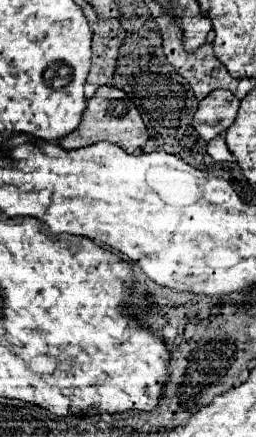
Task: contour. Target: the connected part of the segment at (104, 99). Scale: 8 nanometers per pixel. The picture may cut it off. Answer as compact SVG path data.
M108 85L98 87L96 95L92 99L88 99L88 107L82 115L80 125L72 133L68 133L64 139L60 139L60 147L80 149L84 145L92 145L98 141L112 141L114 145L120 145L126 153L134 153L148 141L148 129L138 113L138 109L122 89L108 87Z

